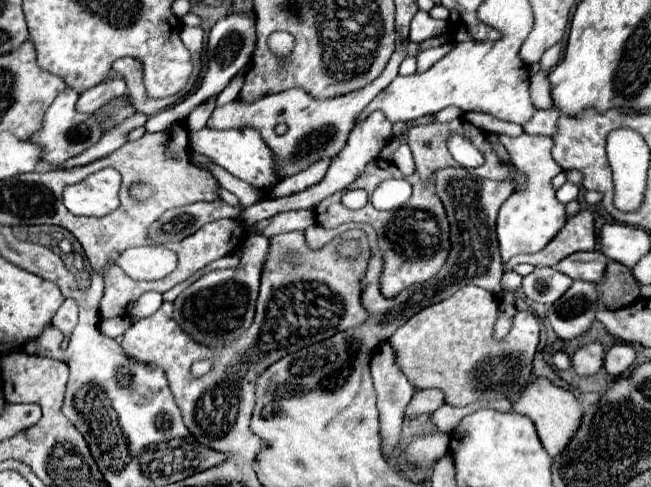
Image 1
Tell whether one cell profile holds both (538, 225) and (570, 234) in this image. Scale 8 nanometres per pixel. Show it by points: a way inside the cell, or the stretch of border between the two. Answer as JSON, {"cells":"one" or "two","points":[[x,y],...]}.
{"cells":"two","points":[[504,263],[509,262],[512,257],[518,254],[533,254],[544,250],[551,242],[551,239],[554,239],[555,235],[559,234],[568,218]]}

